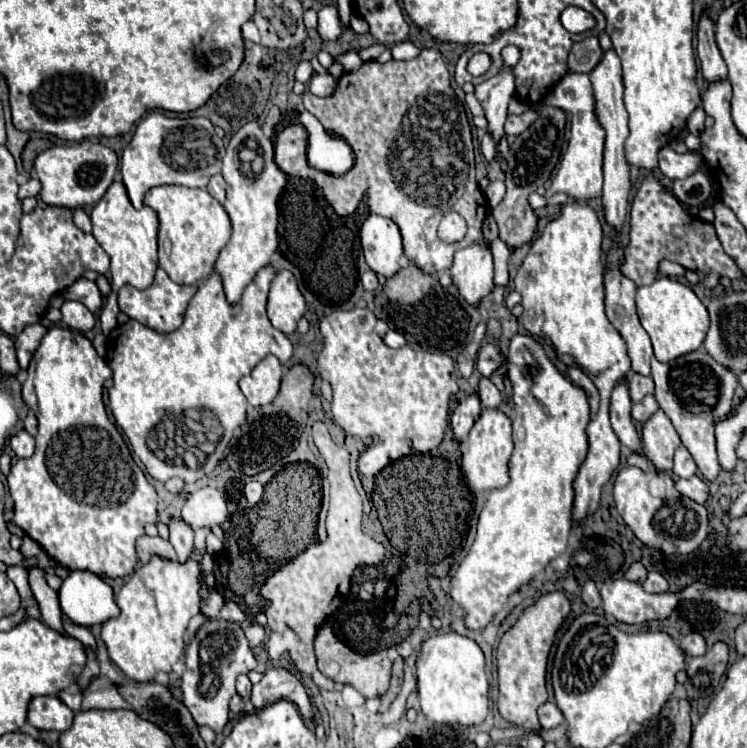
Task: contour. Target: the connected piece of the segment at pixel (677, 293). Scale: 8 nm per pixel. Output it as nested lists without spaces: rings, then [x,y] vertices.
[[[659,276],[653,284],[637,290],[637,314],[643,328],[651,336],[655,356],[661,362],[671,362],[683,354],[699,350],[709,328],[707,308],[697,294],[689,286],[669,276]]]

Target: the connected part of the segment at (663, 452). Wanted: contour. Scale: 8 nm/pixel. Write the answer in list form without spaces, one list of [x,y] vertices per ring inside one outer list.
[[[657,410],[643,426],[643,444],[647,450],[647,458],[655,464],[661,472],[671,472],[673,466],[673,452],[681,446],[681,440],[665,416],[665,412]]]

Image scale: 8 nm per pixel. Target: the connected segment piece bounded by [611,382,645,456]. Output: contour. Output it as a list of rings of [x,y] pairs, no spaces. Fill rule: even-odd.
[[[621,382],[613,390],[613,396],[611,396],[611,426],[625,448],[629,448],[631,452],[635,452],[639,456],[645,456],[643,444],[639,440],[639,434],[637,434],[633,418],[631,418],[631,400],[629,400],[625,382]]]

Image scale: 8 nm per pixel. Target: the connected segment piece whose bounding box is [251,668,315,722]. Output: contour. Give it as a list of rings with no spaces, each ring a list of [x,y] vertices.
[[[269,668],[261,682],[253,684],[253,694],[251,694],[251,702],[255,708],[263,708],[267,704],[273,704],[277,700],[289,700],[295,702],[301,710],[301,716],[305,720],[313,720],[313,706],[309,702],[309,696],[301,684],[301,680],[283,670],[283,668]]]

